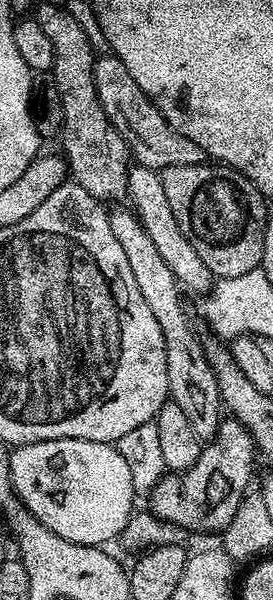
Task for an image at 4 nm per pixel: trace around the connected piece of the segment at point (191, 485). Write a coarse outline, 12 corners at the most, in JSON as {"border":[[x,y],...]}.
{"border":[[219,430],[186,473],[151,489],[150,512],[192,535],[227,528],[248,492],[255,440]]}

